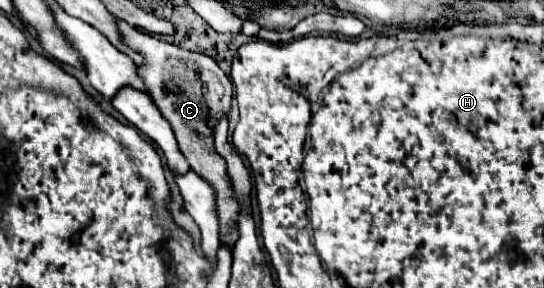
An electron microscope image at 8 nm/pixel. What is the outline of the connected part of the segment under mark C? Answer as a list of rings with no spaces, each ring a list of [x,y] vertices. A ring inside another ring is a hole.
[[[117,20],[117,30],[121,32],[121,42],[129,46],[133,52],[143,56],[143,64],[135,66],[141,76],[147,94],[157,104],[161,116],[171,124],[177,144],[181,146],[183,156],[189,160],[191,168],[201,174],[205,180],[213,184],[217,190],[217,212],[221,222],[221,242],[233,246],[237,240],[237,200],[231,194],[229,180],[225,176],[225,160],[213,148],[213,134],[217,120],[227,116],[233,100],[233,84],[229,76],[219,68],[219,64],[201,52],[191,52],[181,46],[163,42],[153,38],[151,34],[143,34],[141,30],[125,24],[125,20]]]

